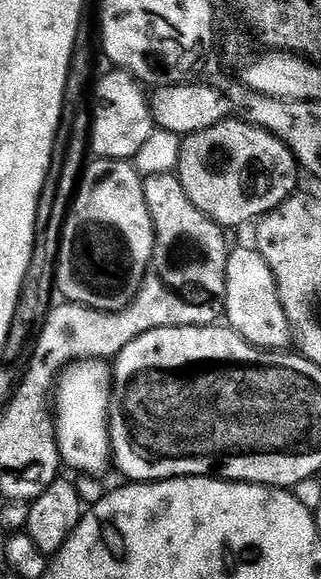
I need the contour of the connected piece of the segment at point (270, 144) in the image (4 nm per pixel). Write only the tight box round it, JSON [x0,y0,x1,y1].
[174,119,298,231]

